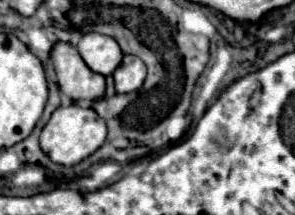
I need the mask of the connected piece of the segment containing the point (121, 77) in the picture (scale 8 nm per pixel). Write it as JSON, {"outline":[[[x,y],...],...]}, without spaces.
{"outline":[[[124,56],[122,64],[116,68],[112,76],[116,92],[134,92],[142,86],[146,78],[146,64],[138,56]]]}

